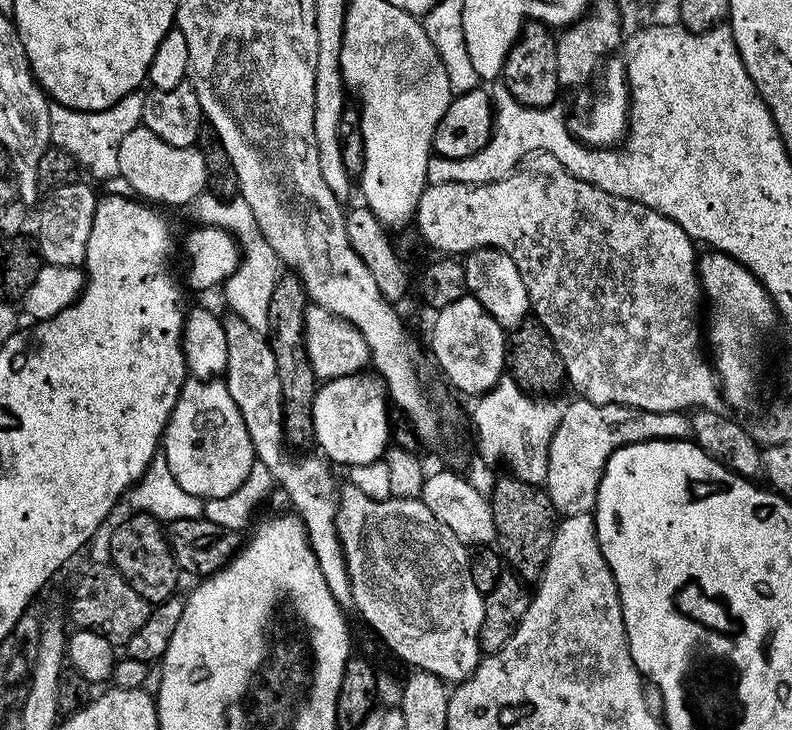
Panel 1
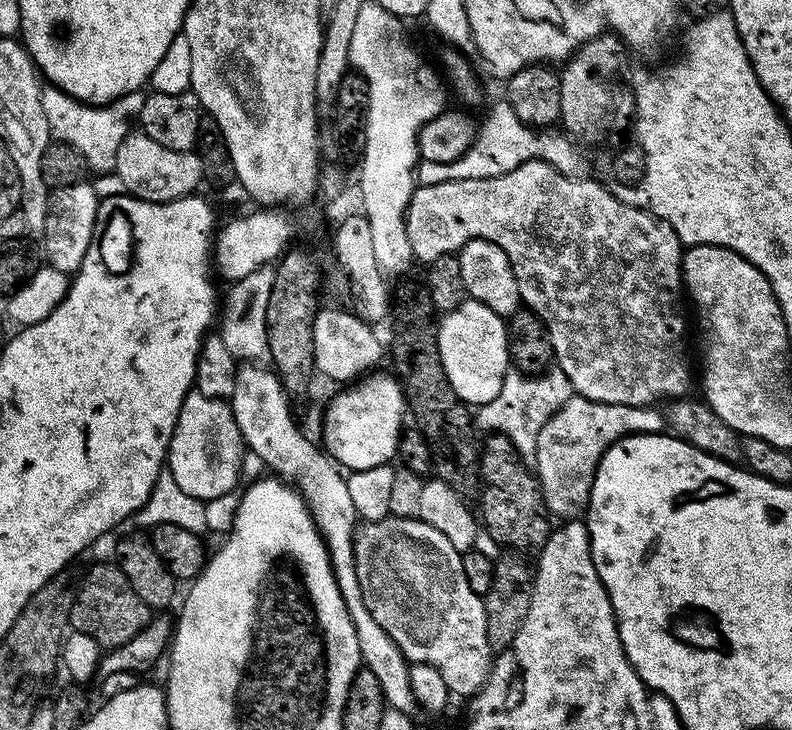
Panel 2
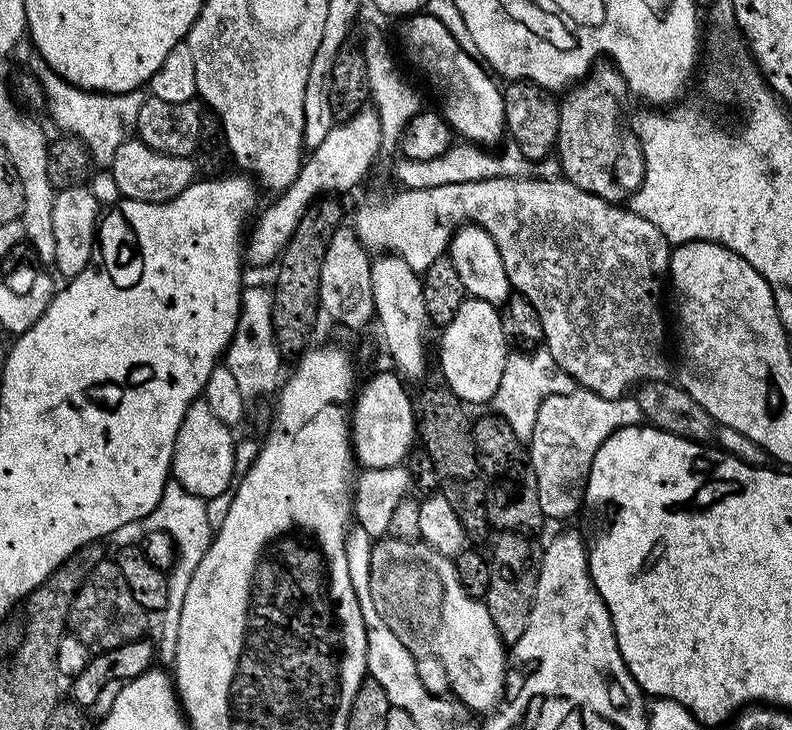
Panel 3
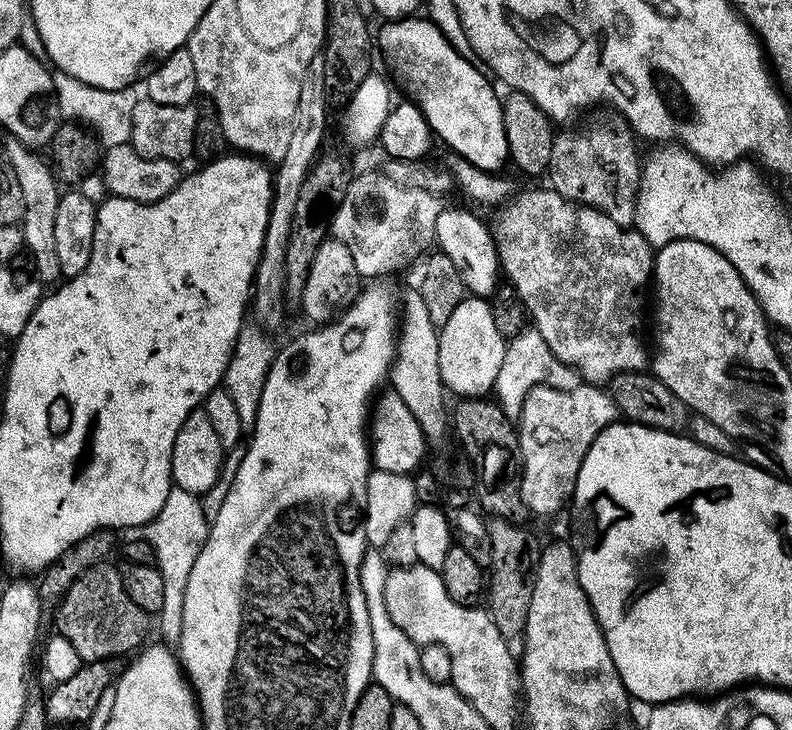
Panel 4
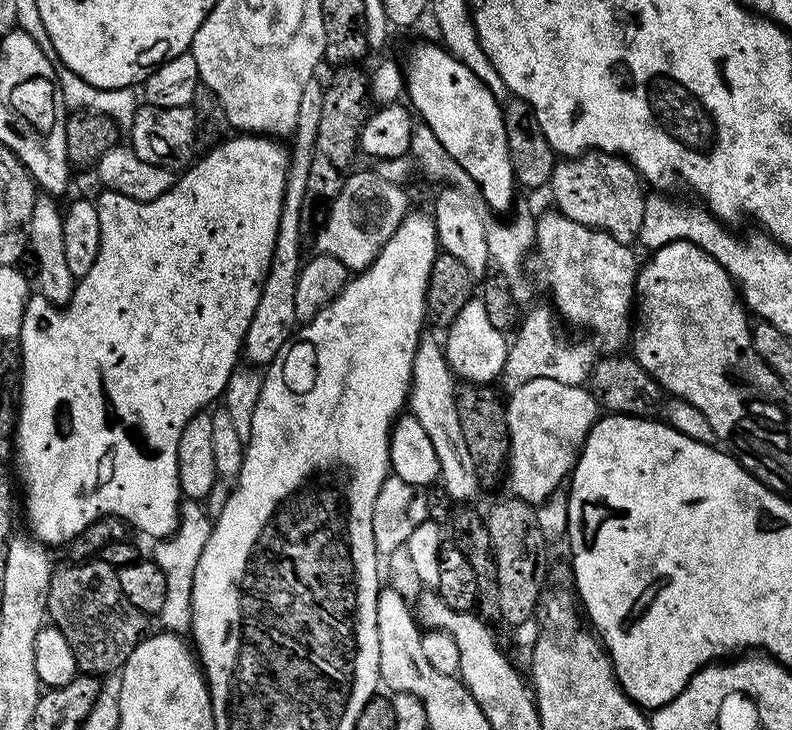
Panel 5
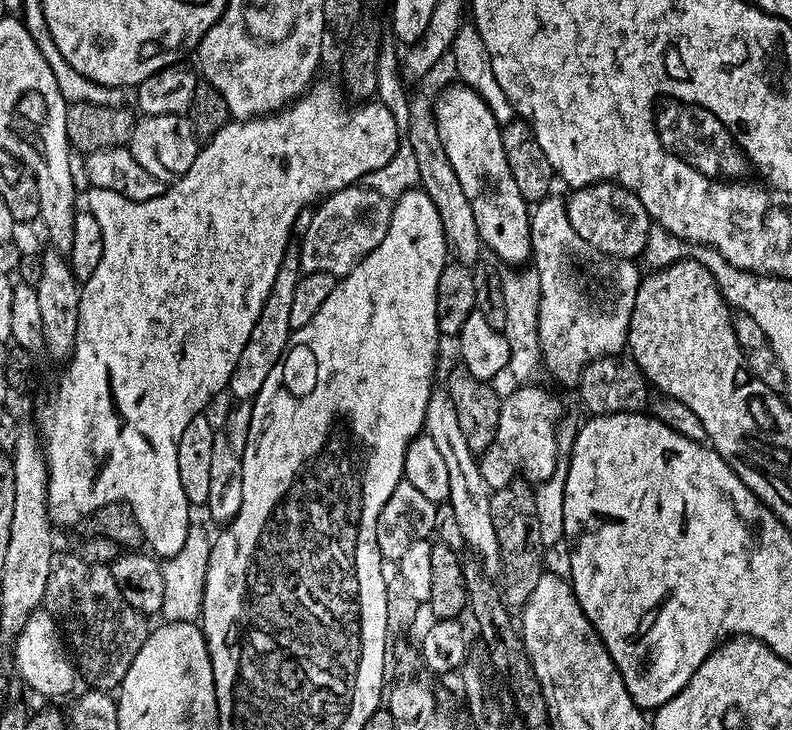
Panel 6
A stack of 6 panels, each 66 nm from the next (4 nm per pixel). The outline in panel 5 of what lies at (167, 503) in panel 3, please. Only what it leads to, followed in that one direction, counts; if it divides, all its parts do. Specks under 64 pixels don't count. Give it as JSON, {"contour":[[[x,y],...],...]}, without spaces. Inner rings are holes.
{"contour":[[[238,471],[222,472],[217,475],[204,504],[185,499],[180,506],[180,518],[172,535],[155,541],[156,549],[150,552],[151,559],[166,574],[166,599],[162,610],[158,613],[159,627],[166,632],[184,634],[192,627],[192,591],[194,590],[194,570],[198,566],[198,558],[202,558],[202,550],[206,550],[206,542],[210,542],[210,534],[214,520],[221,516],[228,501],[229,494],[235,489]],[[204,506],[209,517],[204,513]]]}

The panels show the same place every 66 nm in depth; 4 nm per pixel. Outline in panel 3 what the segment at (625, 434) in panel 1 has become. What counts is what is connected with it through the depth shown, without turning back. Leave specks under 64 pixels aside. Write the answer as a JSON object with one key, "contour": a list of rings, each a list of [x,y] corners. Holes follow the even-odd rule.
{"contour":[[[577,388],[575,392],[568,395],[551,395],[542,402],[536,416],[534,430],[528,439],[528,449],[529,460],[535,474],[535,484],[538,488],[538,502],[545,519],[562,520],[581,511],[590,466],[602,443],[610,434],[623,428],[637,427],[643,420],[644,415],[638,402],[628,394],[608,399],[588,389]]]}

